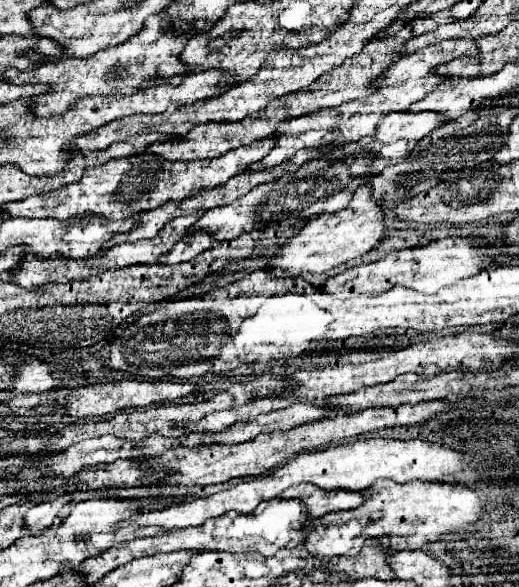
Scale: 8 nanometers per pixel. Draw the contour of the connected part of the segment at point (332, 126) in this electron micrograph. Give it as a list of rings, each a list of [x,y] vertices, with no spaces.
[[[446,39],[442,43],[428,45],[412,55],[402,57],[400,61],[393,63],[382,77],[376,80],[378,91],[359,100],[342,103],[338,107],[321,109],[312,115],[296,117],[281,123],[274,135],[278,136],[278,143],[274,145],[274,151],[258,163],[258,167],[252,167],[252,171],[260,171],[266,167],[280,165],[288,157],[292,157],[302,147],[322,147],[322,145],[344,145],[350,141],[356,141],[362,137],[374,135],[380,119],[392,111],[406,111],[413,103],[423,99],[428,92],[436,89],[448,77],[438,76],[434,69],[442,63],[448,63],[456,57],[474,57],[478,55],[478,43],[476,39]]]

